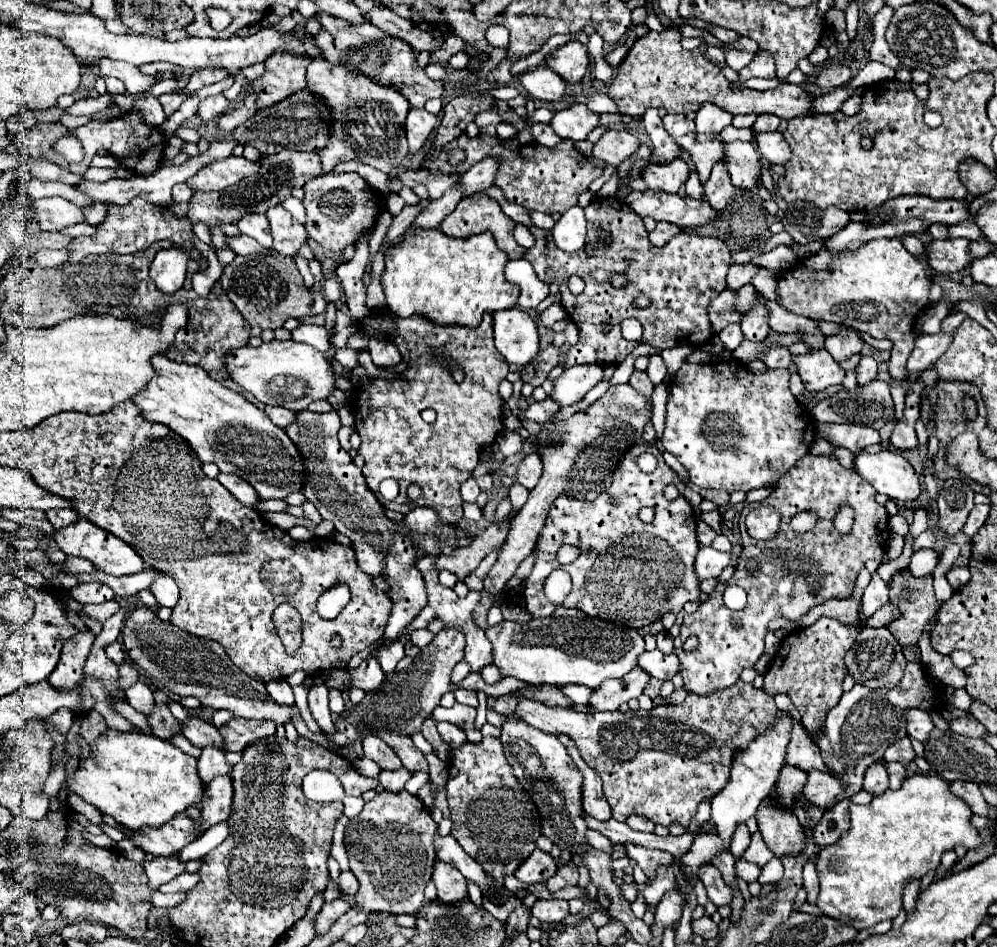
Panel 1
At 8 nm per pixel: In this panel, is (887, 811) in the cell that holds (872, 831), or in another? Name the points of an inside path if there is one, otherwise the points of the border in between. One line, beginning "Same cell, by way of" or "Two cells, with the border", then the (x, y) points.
Same cell, by way of (881, 820)

